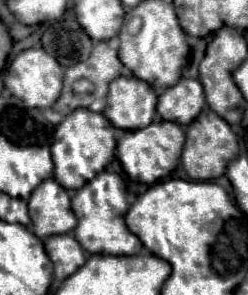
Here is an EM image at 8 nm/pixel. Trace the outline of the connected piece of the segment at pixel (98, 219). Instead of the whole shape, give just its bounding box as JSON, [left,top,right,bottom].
[71,170,143,255]

